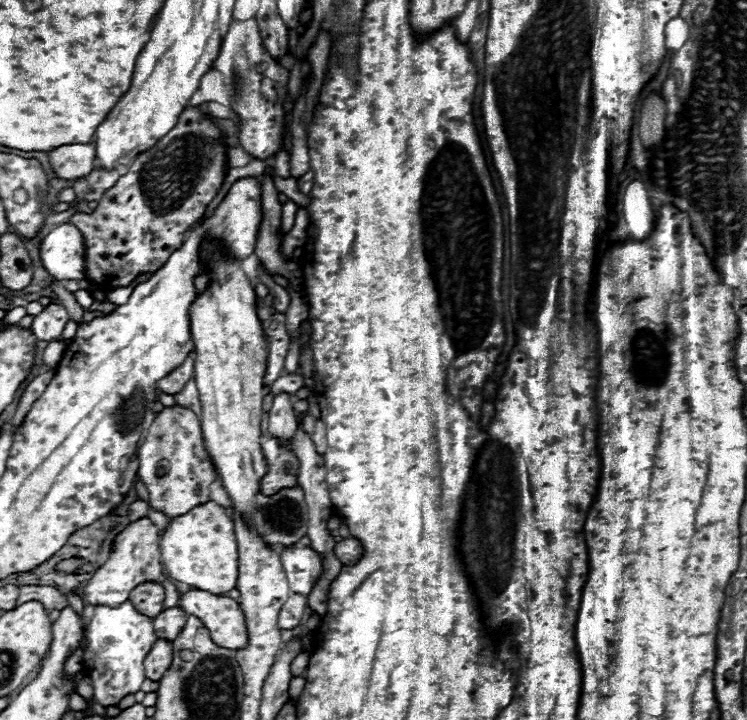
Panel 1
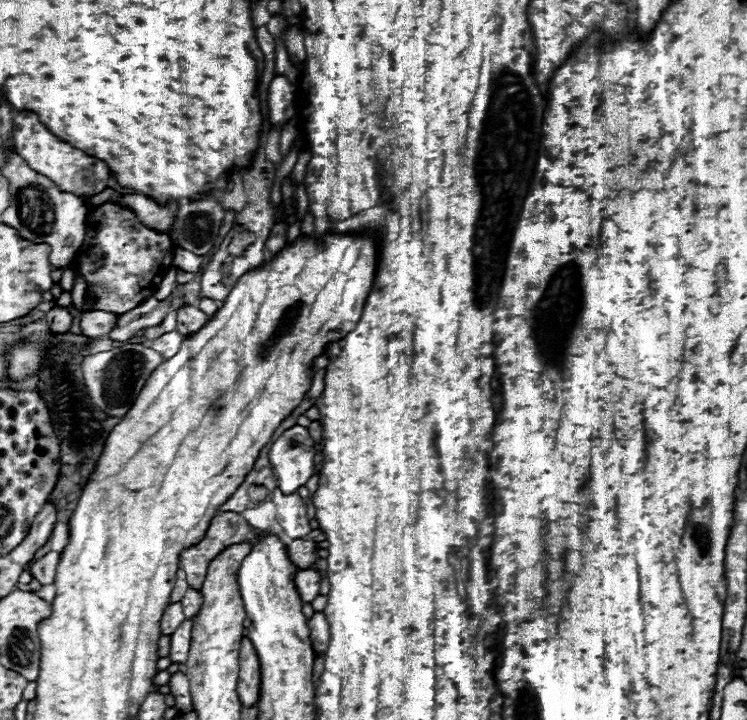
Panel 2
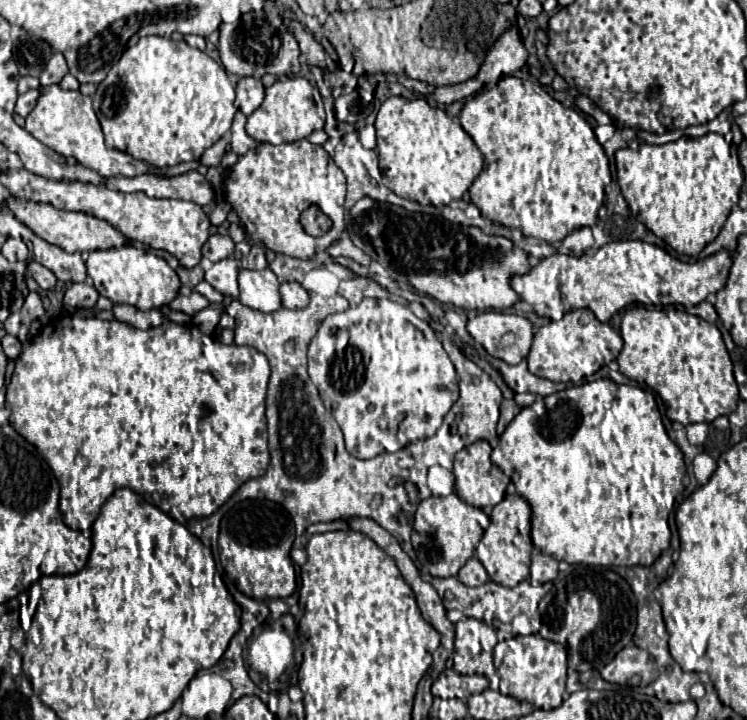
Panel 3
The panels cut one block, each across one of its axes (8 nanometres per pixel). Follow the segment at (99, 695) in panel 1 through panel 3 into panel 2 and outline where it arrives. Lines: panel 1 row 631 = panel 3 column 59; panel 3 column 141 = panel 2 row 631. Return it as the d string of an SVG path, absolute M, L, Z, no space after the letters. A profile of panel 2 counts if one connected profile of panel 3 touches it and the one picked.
M176 602L176 604L170 604L164 614L162 614L162 620L160 620L160 634L162 636L170 636L176 632L176 628L186 620L184 612L182 612L182 606Z

